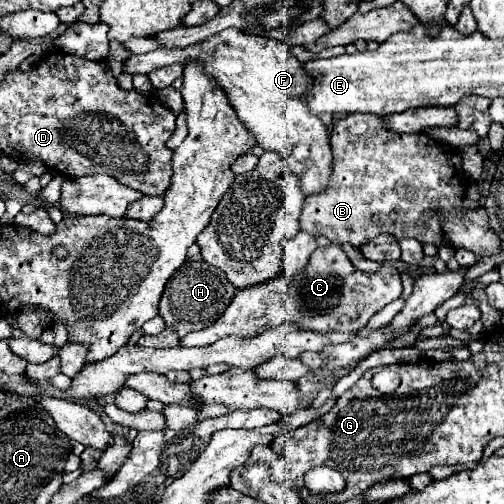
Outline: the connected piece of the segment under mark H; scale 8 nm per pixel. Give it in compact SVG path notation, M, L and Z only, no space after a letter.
M204 260L198 262L186 262L182 264L174 276L168 280L162 300L160 300L160 316L166 322L166 328L174 330L180 338L184 338L190 332L202 330L208 324L214 324L228 304L232 302L232 296L236 294L236 288L228 282L224 272L220 268L206 264Z

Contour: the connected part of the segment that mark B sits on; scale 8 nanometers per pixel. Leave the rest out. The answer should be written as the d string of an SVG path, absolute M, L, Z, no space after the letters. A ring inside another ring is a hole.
M348 114L338 120L332 134L332 174L328 186L316 194L306 196L304 210L300 214L300 228L312 234L324 234L336 244L352 244L360 248L368 238L378 234L396 234L402 238L416 238L420 242L432 242L436 246L450 244L472 250L474 254L492 256L500 252L498 236L488 228L488 216L482 207L462 210L464 184L462 184L462 158L452 148L440 146L426 134L400 136L380 128L380 116L374 114Z

